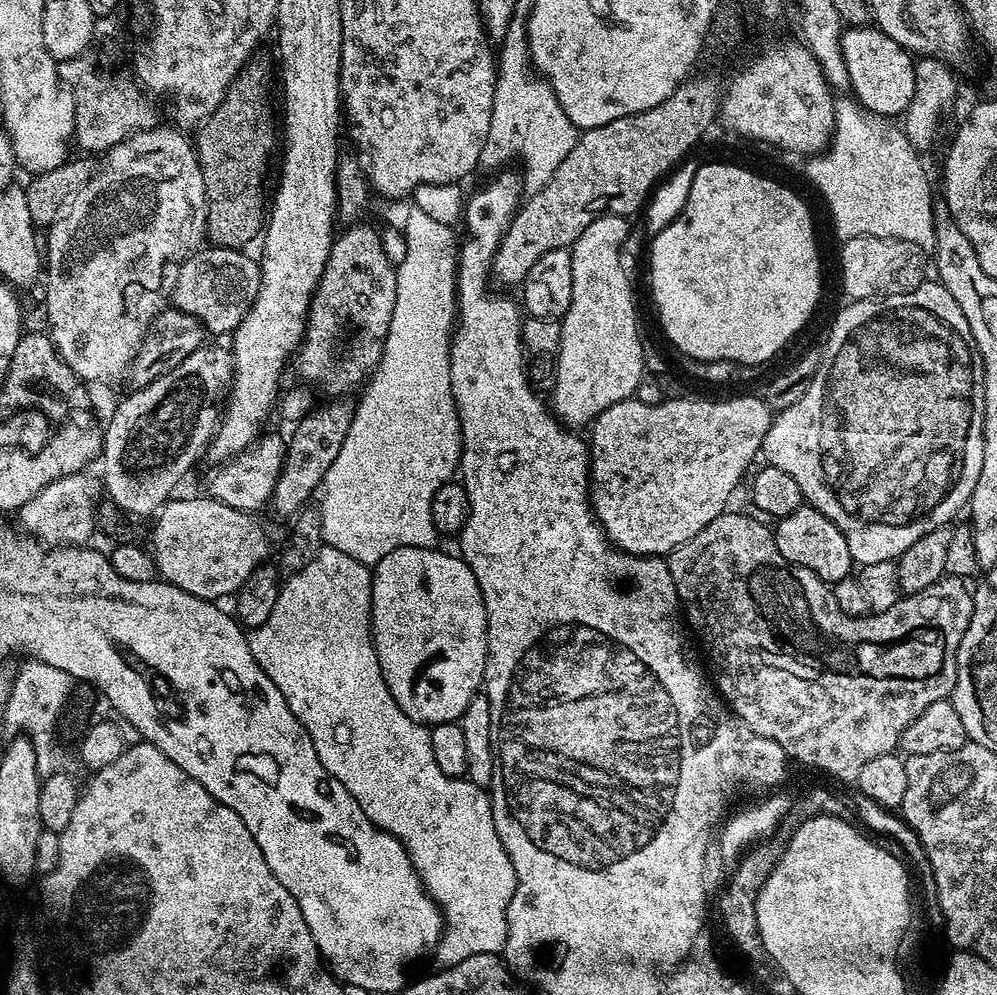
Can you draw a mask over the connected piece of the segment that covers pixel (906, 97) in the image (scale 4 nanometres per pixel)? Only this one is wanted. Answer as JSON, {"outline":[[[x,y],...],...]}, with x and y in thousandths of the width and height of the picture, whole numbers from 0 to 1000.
{"outline":[[[878,26],[852,27],[844,35],[843,45],[851,71],[853,92],[856,92],[854,95],[863,108],[880,118],[906,118],[913,107],[913,98],[917,98],[919,65],[916,53]]]}

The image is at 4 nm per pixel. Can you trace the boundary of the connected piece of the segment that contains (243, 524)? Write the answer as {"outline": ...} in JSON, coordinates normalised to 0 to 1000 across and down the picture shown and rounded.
{"outline":[[[208,496],[194,503],[177,502],[170,502],[159,512],[152,531],[150,556],[157,576],[168,586],[204,603],[221,605],[224,599],[232,600],[241,594],[253,574],[270,562],[273,543],[268,529],[260,523],[260,518],[214,503]]]}

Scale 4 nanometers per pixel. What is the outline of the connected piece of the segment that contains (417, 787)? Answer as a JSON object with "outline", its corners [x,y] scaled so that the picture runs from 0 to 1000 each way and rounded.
{"outline":[[[325,549],[313,562],[311,569],[307,569],[302,575],[292,576],[284,584],[279,597],[279,605],[275,605],[275,613],[272,615],[271,621],[267,621],[267,625],[263,625],[263,629],[252,632],[248,636],[249,648],[261,672],[268,677],[271,685],[275,685],[275,689],[279,689],[279,693],[283,693],[283,702],[287,702],[287,710],[291,710],[295,722],[299,722],[299,726],[303,728],[307,738],[311,738],[311,742],[315,746],[315,754],[319,758],[323,770],[327,770],[330,778],[339,782],[339,786],[343,786],[343,790],[347,790],[349,797],[357,803],[359,810],[363,810],[367,822],[371,822],[371,826],[375,826],[375,830],[379,830],[384,836],[390,836],[405,848],[409,861],[421,878],[425,892],[429,895],[429,899],[437,906],[445,923],[445,936],[441,938],[441,946],[435,954],[438,970],[441,973],[450,973],[467,963],[475,963],[475,959],[505,958],[510,946],[510,912],[516,903],[518,875],[508,858],[508,850],[504,850],[504,842],[499,842],[499,834],[495,830],[492,799],[471,783],[443,778],[443,774],[435,762],[432,735],[426,729],[420,728],[418,724],[411,723],[403,715],[399,705],[391,697],[391,693],[383,681],[383,673],[379,669],[379,657],[373,642],[372,613],[373,575],[370,568],[351,561],[351,557],[343,557],[343,553]]]}

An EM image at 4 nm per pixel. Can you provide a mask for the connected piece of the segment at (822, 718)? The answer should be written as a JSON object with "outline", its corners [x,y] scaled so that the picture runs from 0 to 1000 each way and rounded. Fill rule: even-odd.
{"outline":[[[726,514],[723,519],[716,521],[716,525],[712,525],[704,533],[700,533],[700,537],[696,537],[696,541],[684,545],[668,559],[670,572],[676,581],[678,596],[682,599],[685,618],[688,623],[690,619],[689,626],[692,631],[692,626],[694,626],[695,633],[702,638],[702,643],[706,646],[706,655],[710,658],[708,667],[712,672],[713,682],[716,684],[721,698],[725,701],[730,711],[742,721],[742,724],[748,726],[748,730],[752,730],[754,736],[764,738],[764,742],[772,742],[776,746],[780,746],[780,750],[784,750],[787,758],[797,767],[799,764],[800,767],[811,768],[812,771],[819,772],[822,776],[831,776],[832,779],[840,780],[843,784],[857,786],[861,782],[861,774],[865,774],[865,770],[869,770],[869,766],[873,766],[873,762],[881,762],[881,758],[900,755],[903,740],[909,734],[909,730],[913,730],[913,726],[917,726],[917,722],[921,722],[931,710],[937,710],[937,706],[954,701],[955,691],[959,687],[961,649],[965,645],[965,637],[969,637],[969,629],[975,620],[975,595],[967,588],[970,586],[964,580],[948,578],[947,582],[942,583],[937,589],[924,595],[908,598],[888,615],[878,616],[877,625],[875,625],[875,617],[848,619],[839,602],[835,600],[835,592],[831,588],[821,583],[812,573],[788,565],[788,561],[784,561],[784,557],[780,557],[775,532],[769,531],[764,525],[765,522],[757,523],[754,519],[745,519],[742,515],[734,514]],[[875,627],[877,627],[877,643],[899,641],[905,635],[911,635],[911,633],[915,633],[919,629],[927,629],[927,627],[933,627],[933,633],[947,633],[947,639],[951,641],[951,645],[947,649],[955,649],[949,655],[947,677],[939,679],[937,683],[925,683],[923,687],[919,687],[919,685],[895,685],[891,679],[879,679],[879,677],[873,677],[871,673],[867,673],[863,667],[863,641],[875,639]]]}

